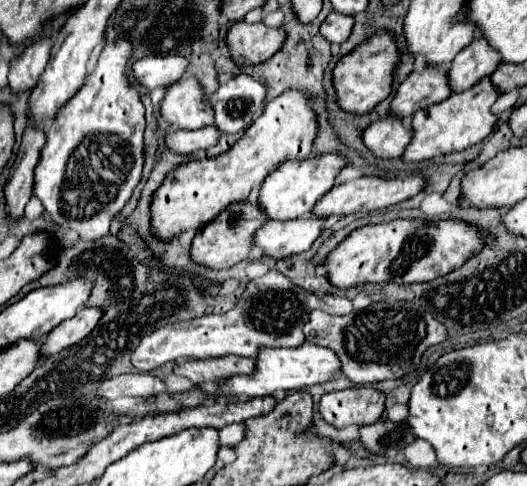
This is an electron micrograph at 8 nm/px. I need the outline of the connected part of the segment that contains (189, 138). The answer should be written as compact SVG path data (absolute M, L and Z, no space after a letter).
M202 127L196 131L172 131L166 137L166 149L176 155L190 155L216 145L218 137L220 133L216 131L216 127Z

